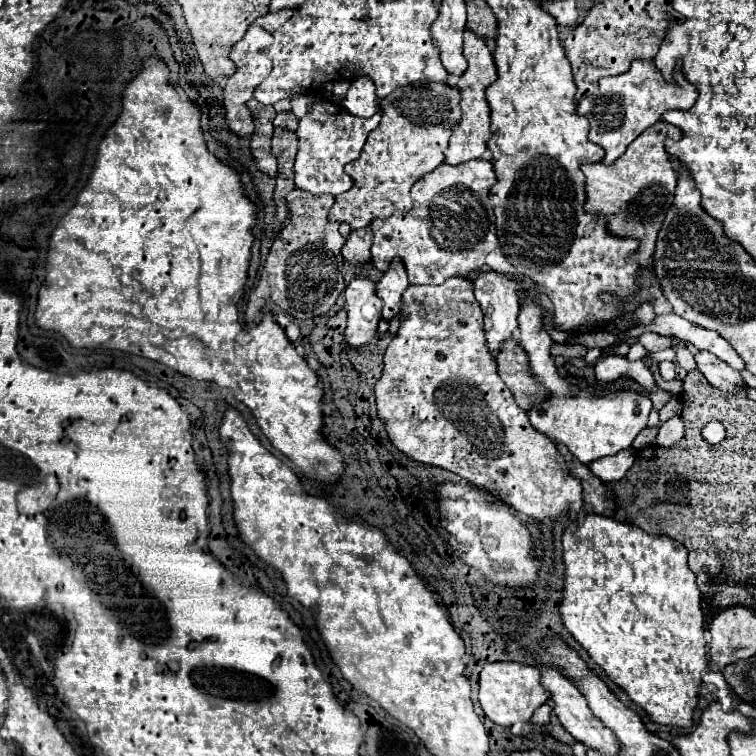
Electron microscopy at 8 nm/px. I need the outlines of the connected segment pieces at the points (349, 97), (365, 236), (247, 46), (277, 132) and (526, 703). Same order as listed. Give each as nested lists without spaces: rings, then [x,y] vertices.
[[[360,77],[350,83],[350,89],[342,101],[342,107],[356,117],[372,117],[376,113],[374,83],[368,77]]]
[[[364,227],[360,231],[352,231],[348,241],[342,247],[344,261],[352,265],[364,265],[370,261],[370,247],[372,247],[372,233],[370,227]]]
[[[250,25],[246,35],[242,37],[242,41],[238,41],[232,51],[230,51],[230,59],[236,65],[236,73],[228,79],[226,89],[224,89],[224,107],[226,107],[226,123],[228,129],[240,137],[250,137],[254,133],[254,121],[248,109],[248,101],[254,95],[254,89],[268,77],[272,61],[268,59],[268,49],[272,45],[272,35],[268,31],[264,31],[258,25]]]
[[[274,129],[272,135],[272,155],[278,161],[278,175],[292,175],[294,159],[296,159],[296,133],[288,133],[284,129]]]
[[[488,663],[480,671],[480,691],[478,701],[490,721],[496,725],[510,727],[514,723],[526,723],[534,715],[534,711],[550,699],[550,693],[540,683],[540,671],[536,667],[528,667],[522,663]]]

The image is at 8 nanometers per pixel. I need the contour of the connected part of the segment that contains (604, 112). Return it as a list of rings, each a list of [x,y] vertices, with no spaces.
[[[632,61],[630,69],[616,77],[602,77],[598,93],[584,97],[578,103],[578,111],[590,119],[590,141],[604,147],[606,157],[604,165],[612,165],[626,147],[648,127],[662,119],[664,111],[692,109],[696,103],[696,87],[690,85],[682,77],[674,77],[674,81],[666,81],[662,73],[656,69],[654,61]]]

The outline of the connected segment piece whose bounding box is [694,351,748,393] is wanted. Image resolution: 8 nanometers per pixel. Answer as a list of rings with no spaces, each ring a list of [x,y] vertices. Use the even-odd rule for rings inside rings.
[[[700,351],[694,359],[696,359],[696,365],[702,371],[702,375],[716,389],[720,389],[724,393],[736,393],[736,391],[748,387],[742,379],[740,371],[734,371],[730,365],[722,363],[716,355],[712,355],[708,351]]]

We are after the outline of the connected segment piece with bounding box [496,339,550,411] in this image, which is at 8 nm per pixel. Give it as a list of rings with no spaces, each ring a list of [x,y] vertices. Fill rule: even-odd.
[[[510,339],[504,343],[502,351],[496,355],[498,375],[514,395],[516,403],[528,411],[532,405],[538,405],[540,401],[546,401],[550,397],[548,391],[542,391],[542,385],[532,377],[528,369],[528,357],[520,345]]]

